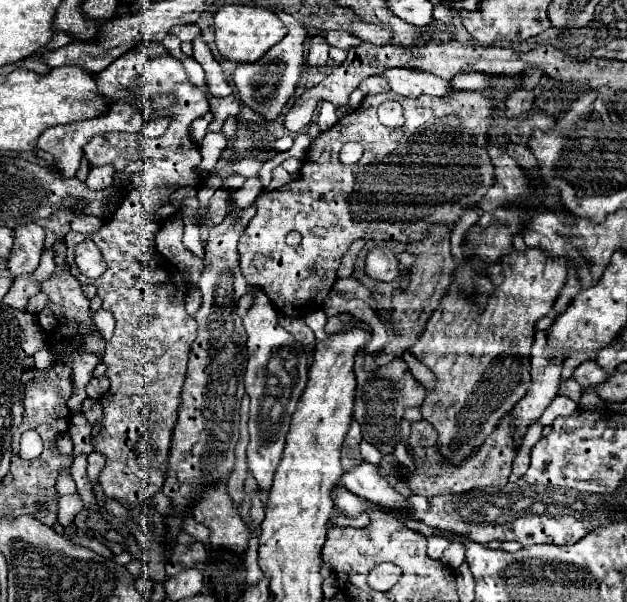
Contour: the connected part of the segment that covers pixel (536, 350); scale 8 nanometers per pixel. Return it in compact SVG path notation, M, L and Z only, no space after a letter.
M538 330L534 336L532 344L532 386L526 392L526 396L514 406L514 422L518 426L518 438L524 438L526 428L540 420L542 412L546 406L554 400L558 394L558 384L560 384L560 372L562 372L562 360L554 360L550 356L550 342L548 334Z

